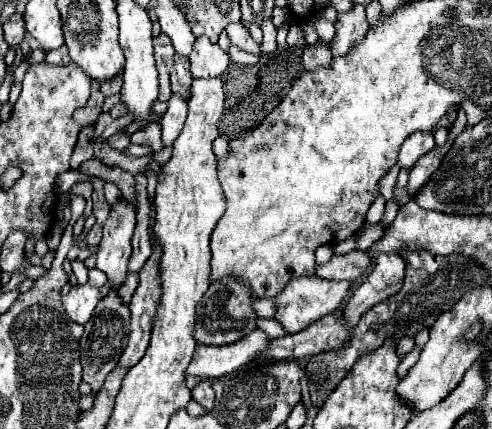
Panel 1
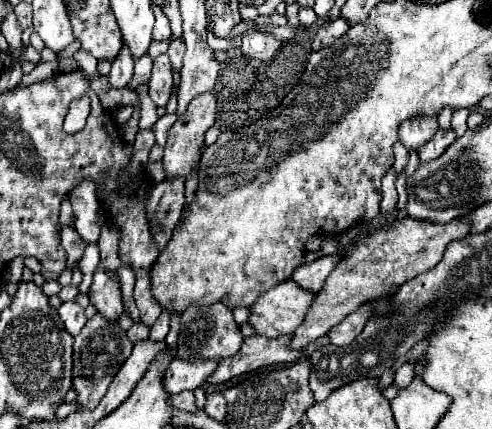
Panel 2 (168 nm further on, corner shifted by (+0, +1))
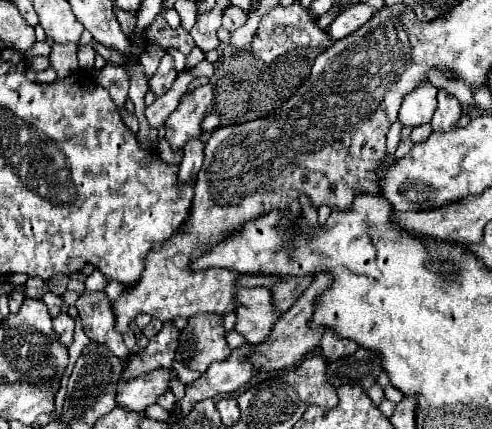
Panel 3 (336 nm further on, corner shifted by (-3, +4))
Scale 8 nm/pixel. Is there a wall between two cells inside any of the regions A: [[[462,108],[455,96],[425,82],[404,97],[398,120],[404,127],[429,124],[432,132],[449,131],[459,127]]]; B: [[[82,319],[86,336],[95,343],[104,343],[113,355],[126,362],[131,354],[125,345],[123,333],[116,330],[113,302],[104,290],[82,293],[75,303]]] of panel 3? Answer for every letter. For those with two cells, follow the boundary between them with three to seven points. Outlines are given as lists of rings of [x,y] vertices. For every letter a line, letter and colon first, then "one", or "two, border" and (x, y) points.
A: two, border (439, 90), (436, 94), (435, 110), (431, 115), (429, 123)
B: one

